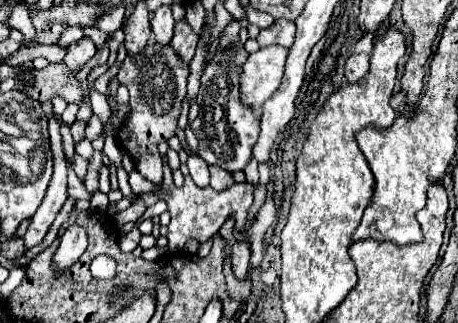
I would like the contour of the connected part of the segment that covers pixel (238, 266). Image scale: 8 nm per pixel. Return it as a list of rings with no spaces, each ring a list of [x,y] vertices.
[[[235,241],[233,249],[231,249],[231,267],[233,267],[233,275],[237,279],[247,279],[247,271],[249,271],[249,257],[251,257],[251,251],[249,251],[249,243],[241,243],[241,241]]]

